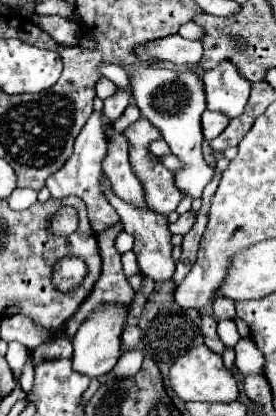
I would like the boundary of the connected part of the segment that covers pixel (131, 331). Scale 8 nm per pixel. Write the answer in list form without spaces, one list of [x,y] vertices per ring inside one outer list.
[[[128,325],[124,331],[122,331],[122,345],[126,347],[126,349],[134,349],[136,345],[138,345],[138,341],[140,341],[140,337],[142,337],[142,333],[140,333],[140,329],[134,325]]]

